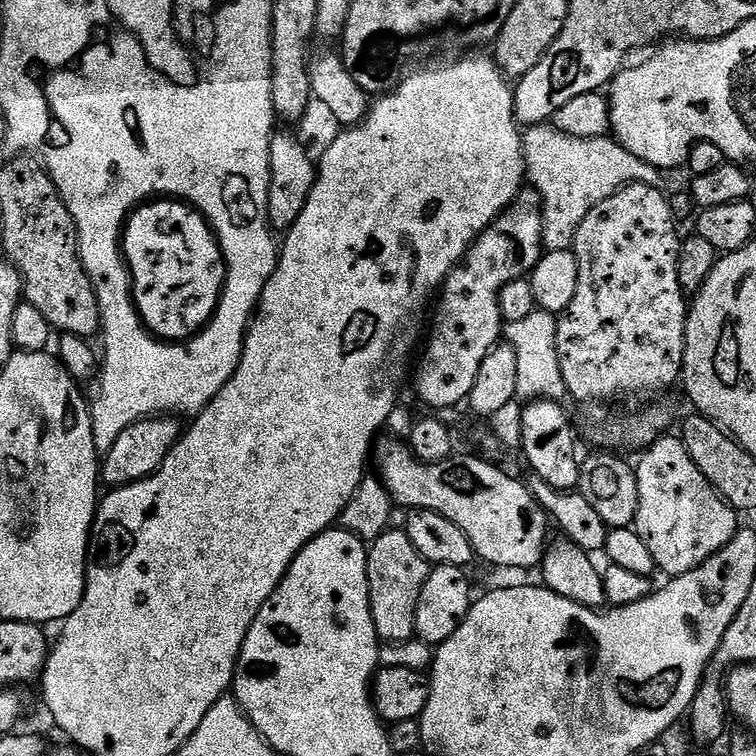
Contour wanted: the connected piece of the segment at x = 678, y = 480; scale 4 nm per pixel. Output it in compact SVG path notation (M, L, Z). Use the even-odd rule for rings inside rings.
M668 435L647 445L640 461L635 461L638 512L634 527L646 542L657 569L671 578L702 566L702 562L718 554L738 530L738 513L706 482L706 474L694 466L683 439Z

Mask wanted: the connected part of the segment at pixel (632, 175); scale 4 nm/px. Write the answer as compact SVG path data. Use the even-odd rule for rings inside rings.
M545 122L525 127L522 139L526 180L540 196L542 242L549 252L573 251L582 218L586 218L598 202L606 202L606 198L628 184L661 187L661 169L642 162L642 158L634 158L634 154L611 135L574 138Z

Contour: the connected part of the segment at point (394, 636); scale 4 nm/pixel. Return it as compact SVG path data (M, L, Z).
M387 530L376 540L367 545L368 589L370 590L370 614L374 618L376 633L381 641L389 644L407 644L416 636L416 615L418 614L418 597L422 595L422 586L430 565L422 554L410 542L407 531Z

